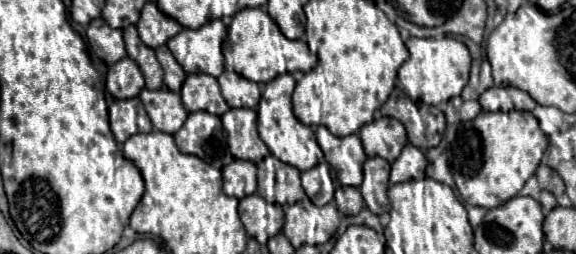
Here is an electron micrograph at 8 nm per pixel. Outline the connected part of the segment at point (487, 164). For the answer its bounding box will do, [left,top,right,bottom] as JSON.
[447,111,547,209]

